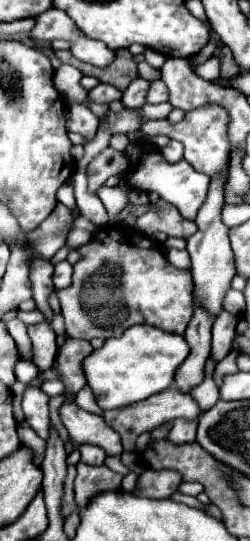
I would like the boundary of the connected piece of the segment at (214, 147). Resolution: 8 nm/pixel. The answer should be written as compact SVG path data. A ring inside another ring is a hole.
M207 105L195 111L189 111L183 121L179 121L177 125L171 125L169 121L153 121L147 117L141 117L141 131L145 135L167 135L171 139L177 139L179 143L183 143L185 147L185 161L189 161L195 171L205 173L209 177L221 173L223 177L227 177L227 163L229 163L229 139L227 139L227 111L223 107L217 105Z

